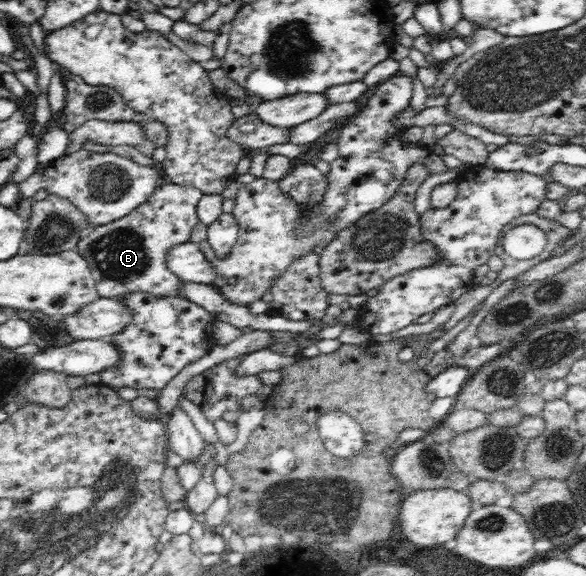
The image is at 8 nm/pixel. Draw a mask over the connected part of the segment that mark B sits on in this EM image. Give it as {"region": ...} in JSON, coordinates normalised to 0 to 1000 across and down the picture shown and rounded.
{"region":[[[282,313],[242,356],[217,375],[181,391],[159,392],[150,408],[140,410],[130,420],[126,434],[150,455],[169,516],[193,517],[217,509],[253,507],[263,514],[294,512],[307,519],[305,498],[314,488],[285,469],[282,446],[287,432],[323,418],[324,403],[340,385],[334,356],[345,340],[346,335],[334,326]]]}

